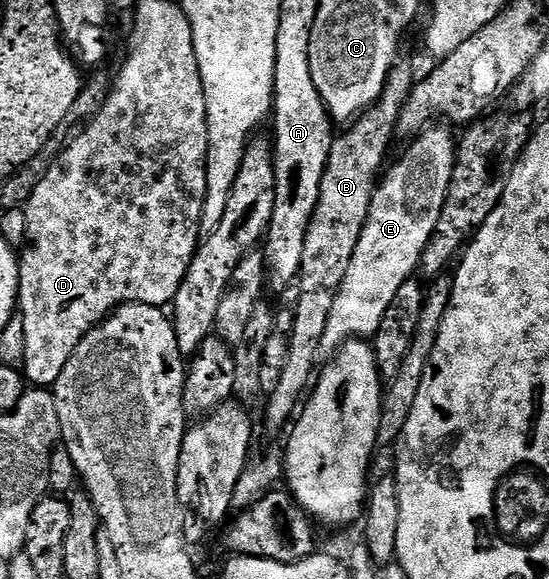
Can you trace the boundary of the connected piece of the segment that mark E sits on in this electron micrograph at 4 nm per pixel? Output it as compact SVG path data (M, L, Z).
M442 124L427 126L407 145L410 147L403 152L402 159L394 167L391 165L379 181L364 232L360 232L360 244L356 244L356 252L352 252L352 264L348 264L348 272L344 272L344 284L340 284L336 304L332 304L332 313L328 315L323 355L333 355L348 341L373 336L380 328L380 320L384 320L384 312L388 312L388 304L392 304L396 292L400 292L400 284L415 277L436 220L440 220L458 155L456 134L454 138L453 132L445 128L450 129Z

